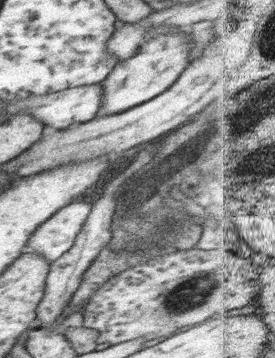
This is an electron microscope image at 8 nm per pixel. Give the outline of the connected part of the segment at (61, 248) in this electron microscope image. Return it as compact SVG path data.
M81 199L58 210L30 235L26 242L26 252L43 254L52 264L72 248L90 211L92 204Z

